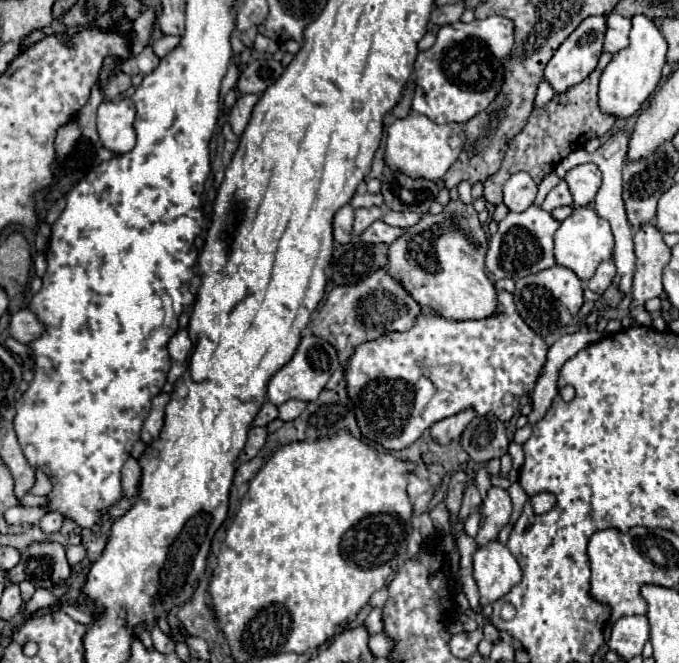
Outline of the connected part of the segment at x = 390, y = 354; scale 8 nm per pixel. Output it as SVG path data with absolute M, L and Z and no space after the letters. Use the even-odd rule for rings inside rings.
M498 291L496 299L498 311L490 317L452 321L422 309L410 331L390 331L354 347L344 381L362 437L388 451L400 451L436 421L464 409L474 409L480 417L494 415L500 421L516 415L520 399L534 389L548 347L522 321L508 291Z

